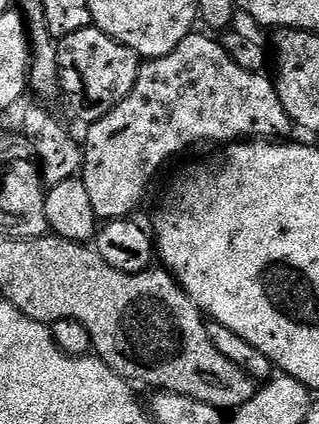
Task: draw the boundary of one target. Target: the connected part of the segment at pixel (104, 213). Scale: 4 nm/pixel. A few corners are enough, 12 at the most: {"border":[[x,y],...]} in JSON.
{"border":[[217,39],[145,61],[85,129],[99,221],[197,144],[289,137],[275,81]]}

